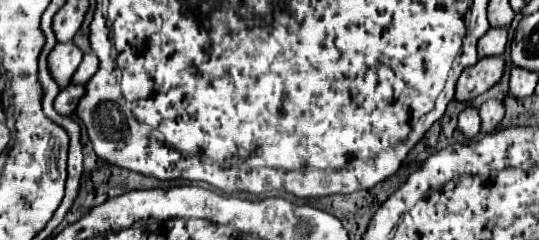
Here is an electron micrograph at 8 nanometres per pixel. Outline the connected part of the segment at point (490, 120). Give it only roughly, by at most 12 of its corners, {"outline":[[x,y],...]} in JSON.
{"outline":[[486,100],[480,108],[480,132],[494,132],[504,118],[504,104]]}

